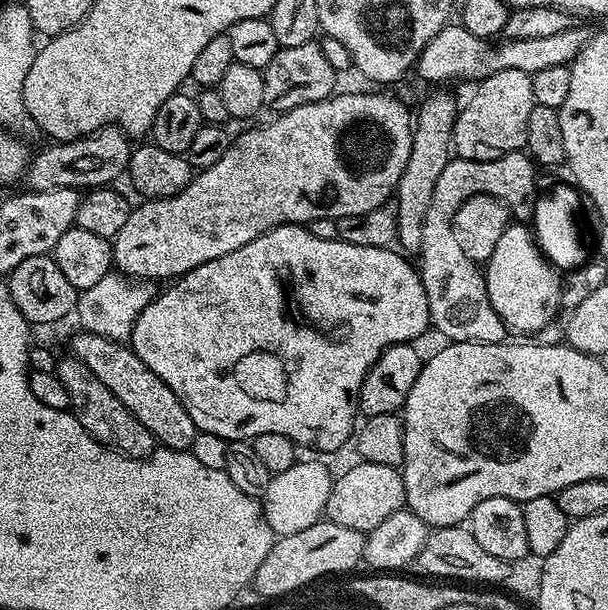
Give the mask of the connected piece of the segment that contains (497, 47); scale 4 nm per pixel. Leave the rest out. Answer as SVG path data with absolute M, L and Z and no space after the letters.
M450 22L439 30L439 34L435 34L435 38L431 38L431 42L427 42L427 46L423 46L415 65L415 76L417 72L419 79L433 84L429 86L441 86L444 85L441 84L444 80L473 80L472 82L480 82L487 79L489 75L498 74L501 70L521 70L532 74L539 70L547 70L550 66L568 66L581 53L585 43L589 41L590 35L590 29L574 26L548 38L502 39L500 42L494 42L471 34L471 30L467 30L460 22Z

